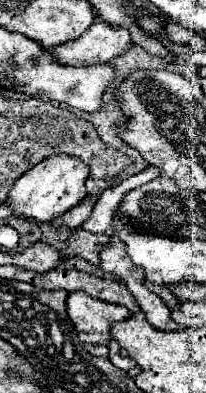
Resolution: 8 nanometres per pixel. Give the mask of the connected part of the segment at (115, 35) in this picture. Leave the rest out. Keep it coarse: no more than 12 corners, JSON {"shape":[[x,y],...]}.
{"shape":[[95,20],[81,38],[49,48],[63,66],[109,62],[131,46],[125,28]]}

